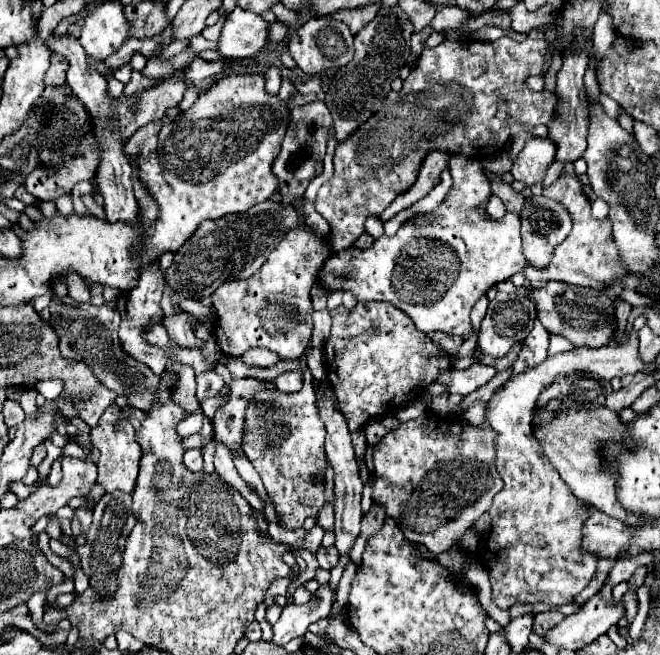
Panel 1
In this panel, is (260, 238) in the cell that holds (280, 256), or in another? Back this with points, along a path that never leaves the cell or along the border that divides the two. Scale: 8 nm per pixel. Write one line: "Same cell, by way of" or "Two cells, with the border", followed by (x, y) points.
Two cells, with the border (256, 272), (268, 259), (269, 253), (274, 249), (274, 244), (277, 244), (278, 240), (281, 240), (282, 236), (285, 236), (290, 228)

